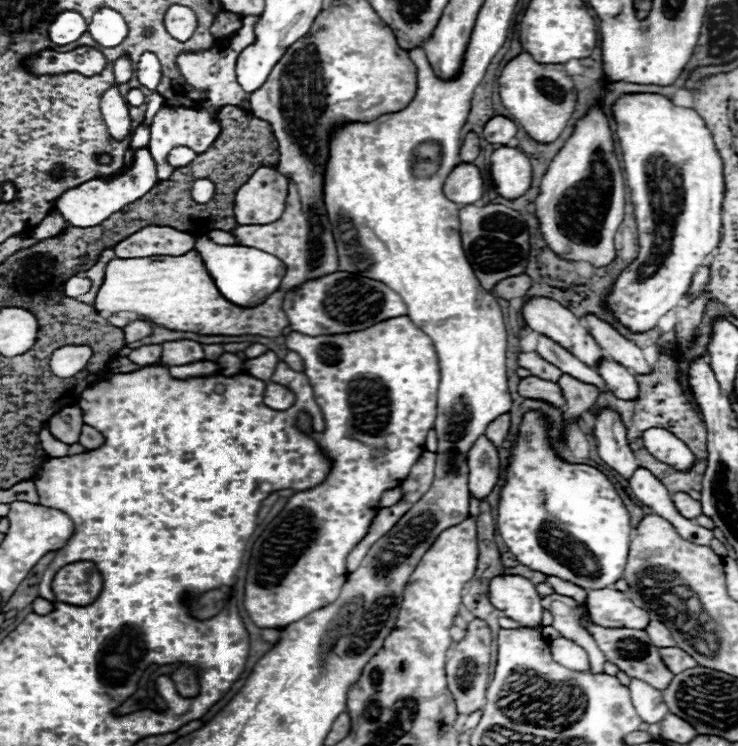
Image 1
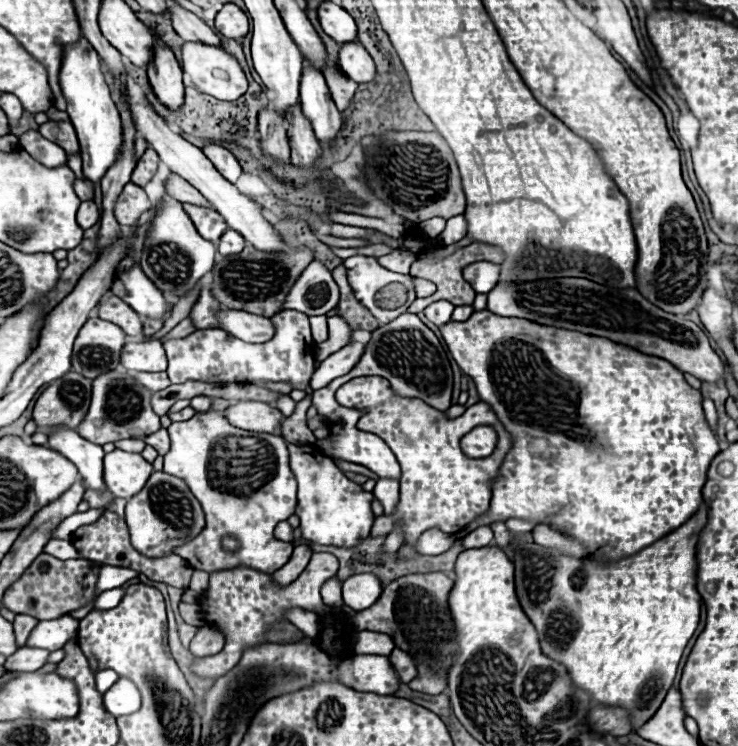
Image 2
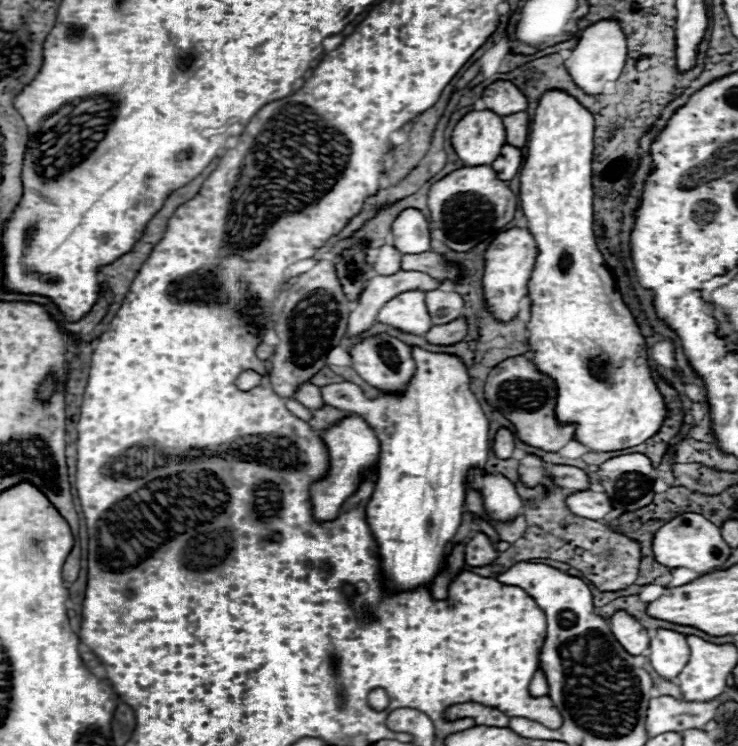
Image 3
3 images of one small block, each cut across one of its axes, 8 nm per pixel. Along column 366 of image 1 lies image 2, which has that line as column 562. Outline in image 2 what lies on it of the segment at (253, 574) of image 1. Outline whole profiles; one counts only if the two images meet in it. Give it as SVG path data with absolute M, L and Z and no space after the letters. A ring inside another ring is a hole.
M474 312L466 322L448 322L440 326L440 332L444 336L444 342L456 360L456 364L466 372L478 390L478 396L482 402L490 404L496 418L502 422L502 426L510 432L512 448L506 454L502 468L498 476L492 480L492 502L486 516L480 520L470 522L464 530L470 532L478 526L492 524L496 520L508 520L508 518L526 518L536 520L536 524L548 524L556 526L560 532L574 536L582 540L582 544L588 548L590 558L594 560L620 560L622 556L630 556L650 544L654 544L658 538L666 536L668 532L682 526L700 506L702 500L702 488L706 482L706 472L712 462L712 458L720 452L718 440L714 432L710 430L704 412L702 412L702 394L700 390L694 390L684 380L684 374L678 372L670 362L658 360L658 356L646 356L642 352L634 352L634 348L626 348L622 344L614 344L612 340L598 340L598 336L582 336L582 332L562 332L560 328L542 328L542 324L530 324L528 320L506 320L504 316L494 316L492 312ZM532 438L546 438L552 446L556 446L560 452L554 458L536 458L528 452L528 442Z

